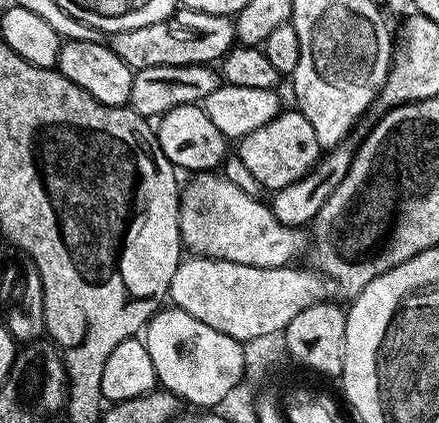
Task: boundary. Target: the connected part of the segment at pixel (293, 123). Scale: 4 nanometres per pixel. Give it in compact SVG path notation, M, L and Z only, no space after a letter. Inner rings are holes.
M298 110L280 111L278 116L272 116L257 130L242 137L238 144L237 155L245 162L246 169L257 178L257 182L267 190L278 190L297 182L311 171L321 155L317 134L313 134L309 118L305 118Z

